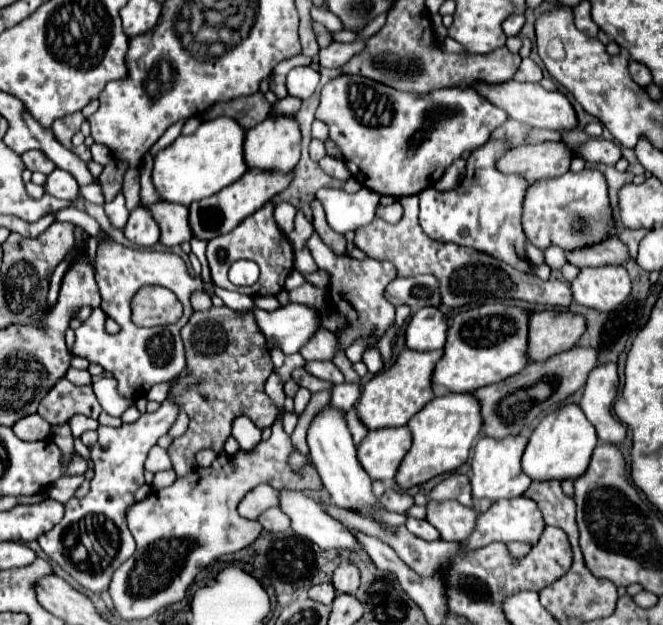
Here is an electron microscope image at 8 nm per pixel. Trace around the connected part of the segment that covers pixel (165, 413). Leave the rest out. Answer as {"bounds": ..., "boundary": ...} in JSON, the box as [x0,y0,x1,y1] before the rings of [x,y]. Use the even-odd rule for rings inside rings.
{"bounds":[38,398,180,592],"boundary":[[[166,398],[156,412],[146,412],[132,424],[122,424],[120,428],[100,426],[98,442],[92,446],[90,454],[94,462],[90,492],[80,500],[70,498],[64,506],[64,518],[38,538],[40,548],[84,588],[92,592],[106,590],[114,570],[134,554],[134,542],[124,514],[126,508],[134,504],[134,492],[144,484],[144,462],[150,448],[160,436],[168,434],[178,412],[180,406],[174,398]]]}

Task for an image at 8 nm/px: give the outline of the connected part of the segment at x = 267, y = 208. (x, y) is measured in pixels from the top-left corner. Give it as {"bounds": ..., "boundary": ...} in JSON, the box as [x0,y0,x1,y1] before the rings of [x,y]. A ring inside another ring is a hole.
{"bounds":[206,202,294,296],"boundary":[[[268,202],[260,210],[256,210],[248,218],[244,218],[232,232],[216,236],[208,242],[206,258],[208,258],[210,276],[212,276],[214,286],[220,286],[220,288],[226,288],[226,290],[236,290],[236,292],[242,292],[246,296],[268,296],[268,294],[276,296],[284,290],[284,280],[294,268],[294,250],[292,250],[290,242],[286,240],[286,236],[278,230],[278,226],[272,218],[272,210],[274,210],[274,204]],[[240,258],[254,260],[260,266],[260,280],[254,286],[244,286],[242,288],[242,286],[234,286],[228,280],[230,264],[240,260]]]}

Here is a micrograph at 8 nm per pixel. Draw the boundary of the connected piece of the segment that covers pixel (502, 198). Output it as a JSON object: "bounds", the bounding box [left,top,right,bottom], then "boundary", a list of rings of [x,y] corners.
{"bounds":[420,140,530,272],"boundary":[[[490,140],[484,146],[476,148],[470,158],[468,158],[468,174],[466,178],[474,180],[472,188],[466,188],[466,192],[462,190],[448,190],[448,192],[438,192],[434,188],[428,188],[424,192],[420,192],[420,226],[424,230],[424,234],[428,234],[432,240],[438,242],[450,242],[450,244],[458,244],[458,246],[468,246],[474,248],[478,252],[490,254],[498,260],[504,260],[506,264],[510,264],[516,270],[522,272],[530,272],[530,260],[524,252],[524,242],[526,236],[522,232],[522,200],[528,188],[528,182],[524,182],[524,178],[516,176],[516,174],[500,174],[496,170],[496,158],[500,158],[506,152],[506,144],[500,140]]]}

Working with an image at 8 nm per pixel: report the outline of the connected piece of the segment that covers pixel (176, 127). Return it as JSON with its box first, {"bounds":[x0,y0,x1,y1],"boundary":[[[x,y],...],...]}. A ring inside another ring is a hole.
{"bounds":[150,120,185,158],"boundary":[[[185,120],[178,121],[166,130],[166,132],[158,139],[158,141],[150,149],[150,153],[154,158],[155,155],[162,149],[168,147],[181,135],[181,129]]]}

